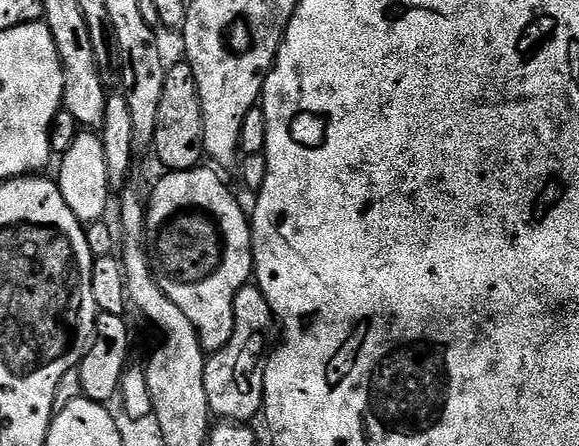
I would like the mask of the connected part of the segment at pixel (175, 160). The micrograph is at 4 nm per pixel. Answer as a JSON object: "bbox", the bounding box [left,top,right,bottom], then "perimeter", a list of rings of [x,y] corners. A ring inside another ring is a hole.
{"bbox":[152,63,203,170],"perimeter":[[[185,63],[171,64],[164,79],[164,95],[160,95],[160,115],[156,115],[156,131],[152,150],[163,165],[163,170],[197,169],[203,160],[202,108],[200,95],[194,82],[192,67]]]}

